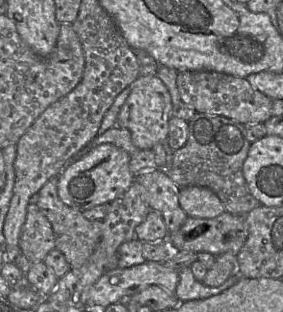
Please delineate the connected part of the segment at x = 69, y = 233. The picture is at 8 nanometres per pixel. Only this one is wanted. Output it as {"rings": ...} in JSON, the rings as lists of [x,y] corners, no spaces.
{"rings":[[[57,177],[51,178],[36,195],[31,197],[31,200],[52,225],[55,235],[55,249],[63,253],[71,269],[76,269],[87,261],[100,242],[103,221],[88,220],[82,211],[63,203],[57,193],[57,183]]]}

